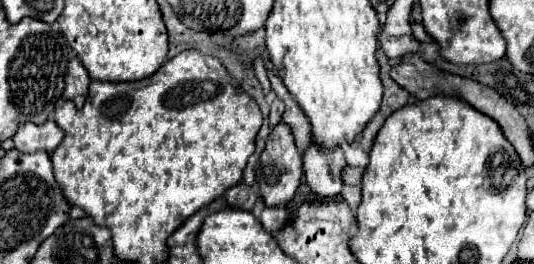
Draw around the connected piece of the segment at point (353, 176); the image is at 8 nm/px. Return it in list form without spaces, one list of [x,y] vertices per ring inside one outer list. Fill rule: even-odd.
[[[346,166],[346,170],[344,170],[344,182],[350,184],[350,186],[360,186],[362,174],[364,174],[364,168],[352,168],[352,166]]]

